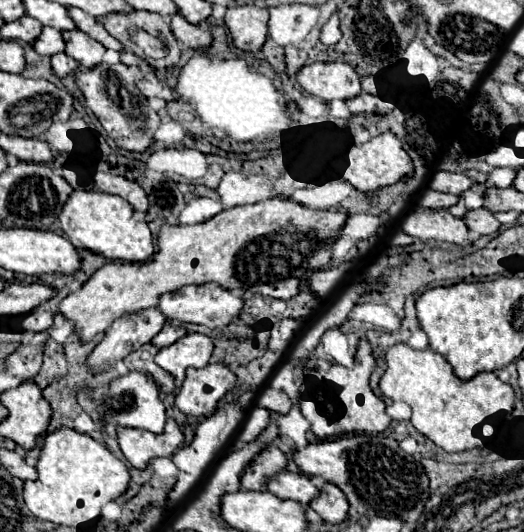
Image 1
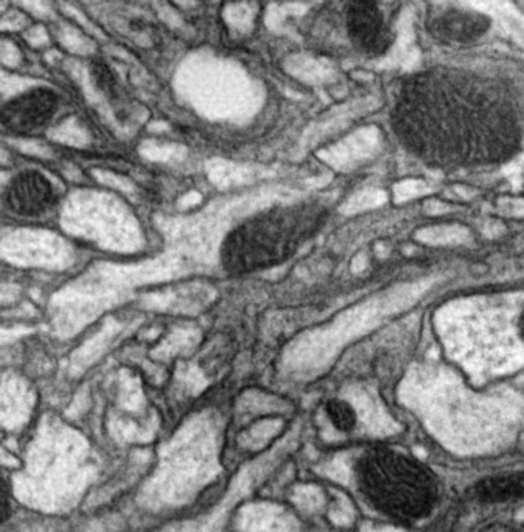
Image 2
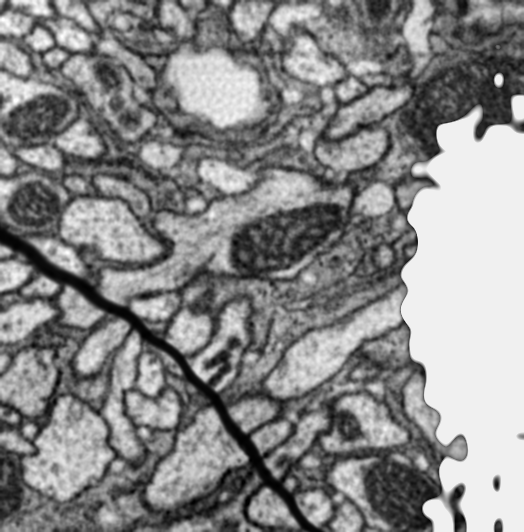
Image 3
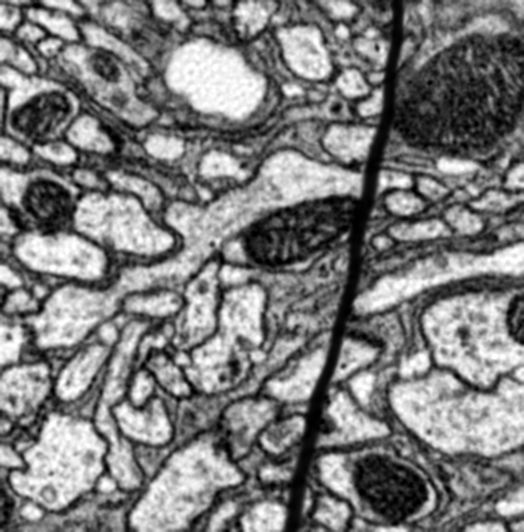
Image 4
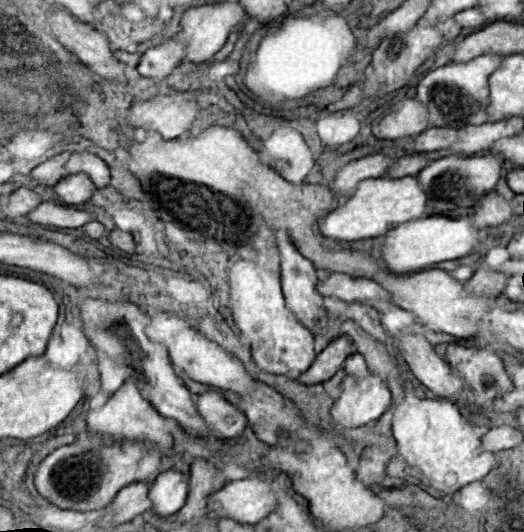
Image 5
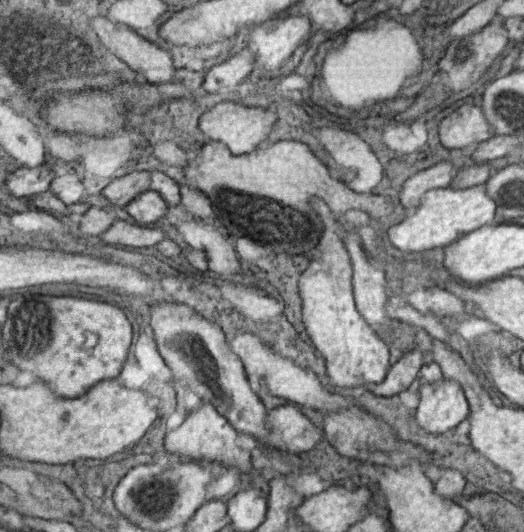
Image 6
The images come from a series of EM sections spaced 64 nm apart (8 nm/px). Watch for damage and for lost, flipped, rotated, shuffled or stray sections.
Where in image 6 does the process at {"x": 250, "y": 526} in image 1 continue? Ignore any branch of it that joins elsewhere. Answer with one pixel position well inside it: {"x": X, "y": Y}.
{"x": 328, "y": 513}

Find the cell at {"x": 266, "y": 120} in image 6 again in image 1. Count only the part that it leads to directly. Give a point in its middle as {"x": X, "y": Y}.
{"x": 383, "y": 162}

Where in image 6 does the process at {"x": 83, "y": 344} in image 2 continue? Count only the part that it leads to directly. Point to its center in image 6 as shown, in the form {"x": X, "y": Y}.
{"x": 521, "y": 391}

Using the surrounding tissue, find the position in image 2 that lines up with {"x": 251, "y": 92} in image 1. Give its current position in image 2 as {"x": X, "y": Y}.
{"x": 242, "y": 86}

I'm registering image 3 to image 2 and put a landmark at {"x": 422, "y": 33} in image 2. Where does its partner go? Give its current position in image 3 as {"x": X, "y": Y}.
{"x": 434, "y": 37}

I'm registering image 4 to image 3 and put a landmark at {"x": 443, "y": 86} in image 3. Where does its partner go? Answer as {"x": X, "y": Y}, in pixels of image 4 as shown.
{"x": 417, "y": 79}

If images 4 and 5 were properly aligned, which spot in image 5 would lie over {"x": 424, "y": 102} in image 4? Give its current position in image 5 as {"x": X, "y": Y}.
{"x": 52, "y": 88}

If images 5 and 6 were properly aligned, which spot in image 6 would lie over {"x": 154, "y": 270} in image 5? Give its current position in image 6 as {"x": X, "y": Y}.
{"x": 227, "y": 287}

